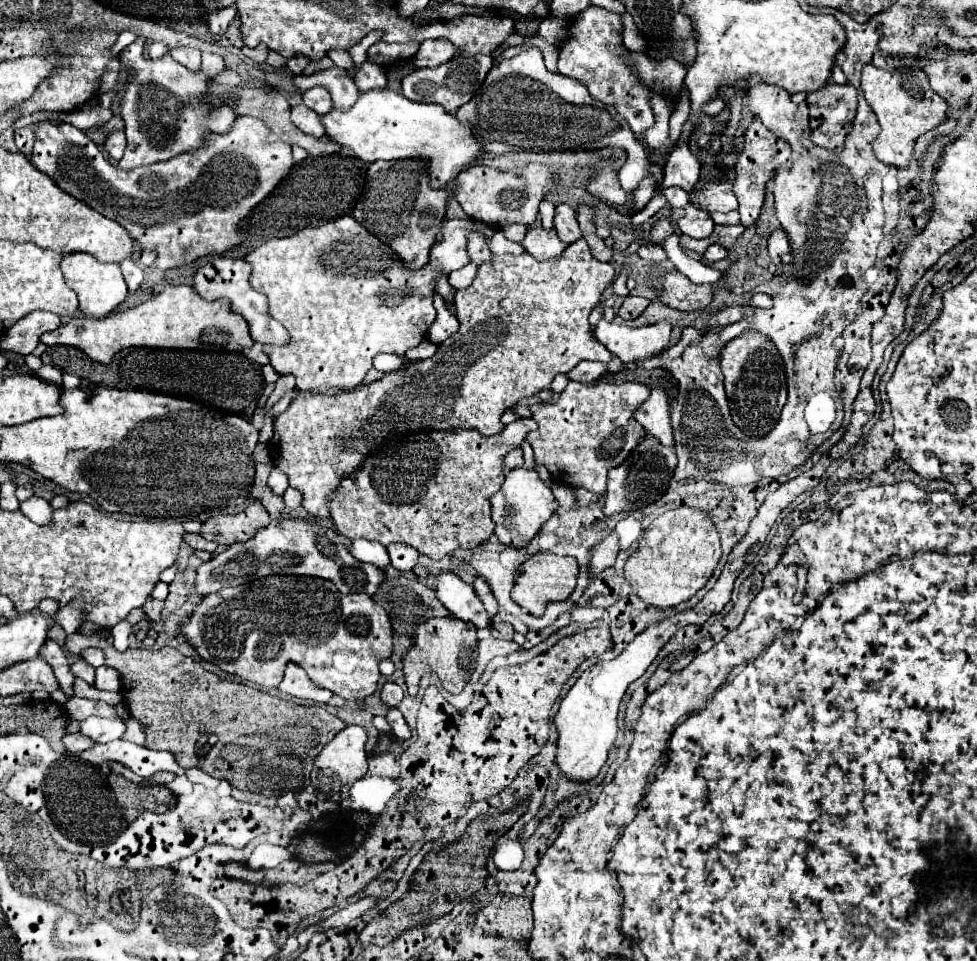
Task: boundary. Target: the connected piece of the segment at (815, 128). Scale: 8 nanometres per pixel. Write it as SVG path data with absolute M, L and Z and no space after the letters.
M828 83L820 91L808 95L812 141L830 151L842 151L850 123L858 107L858 91L852 85Z

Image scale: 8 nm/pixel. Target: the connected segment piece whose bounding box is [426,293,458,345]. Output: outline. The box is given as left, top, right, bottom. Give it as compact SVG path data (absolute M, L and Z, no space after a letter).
M434 293L434 307L436 307L438 315L436 315L434 323L430 325L430 331L428 331L426 336L432 343L440 345L444 339L448 339L450 335L454 335L458 331L458 319L456 319L456 315L452 315L446 309L444 299L438 293Z

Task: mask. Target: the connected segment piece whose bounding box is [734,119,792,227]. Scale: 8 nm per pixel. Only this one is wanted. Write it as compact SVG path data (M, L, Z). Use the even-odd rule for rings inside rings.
M754 119L752 125L748 127L746 135L744 135L744 151L736 163L736 181L734 181L734 193L738 197L738 211L740 211L740 221L744 227L750 227L756 223L762 203L764 203L764 189L766 183L776 175L776 171L780 167L790 169L792 167L792 149L786 141L778 139L776 135L772 135L760 119Z

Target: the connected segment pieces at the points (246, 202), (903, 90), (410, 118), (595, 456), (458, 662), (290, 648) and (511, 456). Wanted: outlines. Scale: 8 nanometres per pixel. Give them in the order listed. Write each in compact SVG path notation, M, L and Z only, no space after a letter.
M238 117L228 133L208 133L206 143L198 147L198 151L188 151L186 155L176 155L174 159L162 163L124 171L108 163L98 145L78 127L70 123L42 121L36 127L36 143L30 161L42 173L50 175L66 193L84 201L92 209L98 209L108 219L120 223L142 249L154 249L154 265L162 271L168 271L190 265L196 259L208 255L220 255L248 239L248 231L240 229L240 221L278 187L278 183L290 173L294 165L292 147L284 141L266 143L264 139L268 133L268 127L258 119Z
M866 65L862 71L860 89L864 91L866 101L874 109L882 127L878 139L874 141L874 153L882 163L892 167L908 167L916 139L950 117L948 103L930 89L928 77L920 69L898 69L888 73L874 65Z
M376 89L362 93L350 111L332 109L322 117L332 141L354 149L354 155L366 163L378 159L422 159L430 171L430 187L446 189L460 171L476 165L486 153L480 149L468 123L444 111L442 105L416 103L400 93Z
M568 381L566 389L560 393L556 403L536 403L530 405L532 417L538 421L538 429L526 435L526 441L534 449L534 461L544 465L552 473L552 481L568 487L582 487L596 495L606 493L606 473L612 467L618 467L626 461L626 457L634 451L634 445L638 445L646 431L642 431L642 425L636 423L634 411L648 399L646 385L642 383L592 383L584 385L578 381Z
M434 617L418 627L414 637L414 647L404 657L404 677L408 685L408 693L414 697L418 693L418 683L424 673L436 673L442 681L442 687L452 695L460 693L464 685L470 681L472 671L476 669L478 657L478 641L476 627L472 623L460 621L456 617Z
M270 575L242 587L210 593L202 597L190 617L180 625L180 633L204 661L214 663L222 671L244 681L252 681L260 687L276 687L282 681L284 667L296 663L316 685L326 687L348 701L372 695L380 679L378 663L392 657L392 623L386 609L374 603L366 593L342 595L332 581L318 577Z
M516 447L514 451L510 451L510 453L506 455L504 467L506 467L506 469L514 469L514 467L522 467L522 463L524 463L524 457L522 457L522 449L520 449L520 447Z

